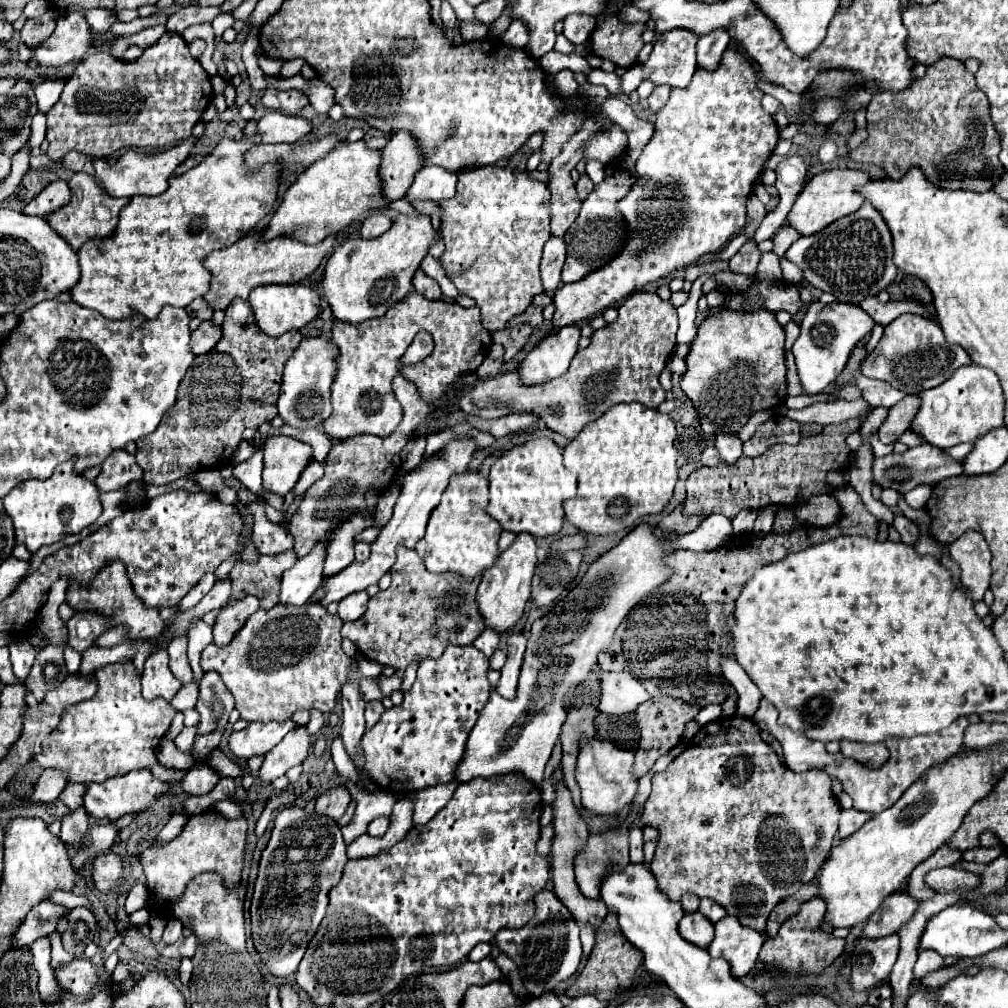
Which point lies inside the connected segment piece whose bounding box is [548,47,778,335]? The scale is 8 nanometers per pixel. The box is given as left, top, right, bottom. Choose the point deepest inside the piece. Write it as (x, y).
(712, 138)

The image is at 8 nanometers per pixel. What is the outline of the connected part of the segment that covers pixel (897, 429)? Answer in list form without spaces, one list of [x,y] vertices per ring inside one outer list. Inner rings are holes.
[[[906,395],[900,403],[896,403],[882,427],[878,429],[878,437],[882,443],[896,443],[898,437],[910,429],[912,419],[916,417],[916,411],[920,409],[920,397],[918,395]]]

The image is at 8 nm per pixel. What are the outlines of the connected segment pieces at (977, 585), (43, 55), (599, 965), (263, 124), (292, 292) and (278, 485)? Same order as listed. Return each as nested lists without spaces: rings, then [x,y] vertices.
[[[966,531],[956,543],[950,545],[950,555],[962,569],[962,585],[970,591],[972,601],[982,601],[992,575],[992,555],[986,539],[978,531]]]
[[[70,11],[58,19],[54,35],[34,49],[34,61],[42,67],[58,67],[80,61],[94,43],[94,31],[80,11]]]
[[[616,911],[608,913],[608,917],[604,919],[604,923],[598,927],[596,931],[596,945],[586,961],[584,967],[584,975],[586,975],[586,989],[592,987],[592,991],[588,995],[594,995],[596,999],[614,999],[618,989],[630,989],[634,983],[634,973],[638,969],[638,965],[642,963],[642,951],[636,951],[636,947],[632,947],[624,935],[620,935],[620,925],[616,923]]]
[[[266,111],[258,123],[262,143],[296,143],[314,133],[314,123],[302,115]]]
[[[264,285],[256,287],[250,293],[250,305],[254,309],[254,317],[258,327],[270,335],[270,337],[280,337],[286,331],[292,329],[302,329],[308,323],[312,323],[318,313],[320,313],[320,295],[304,285]]]
[[[270,435],[264,443],[264,489],[286,495],[310,461],[312,447],[308,443],[286,435]]]

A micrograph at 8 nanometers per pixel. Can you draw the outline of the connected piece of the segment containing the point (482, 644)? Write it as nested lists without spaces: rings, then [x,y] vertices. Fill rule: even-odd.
[[[490,629],[482,631],[482,635],[474,641],[474,647],[480,649],[488,659],[492,657],[492,653],[498,649],[498,643],[500,643],[500,635],[496,635],[496,631],[492,633]]]

